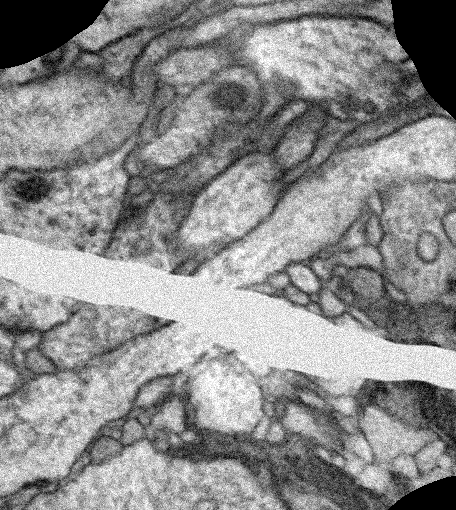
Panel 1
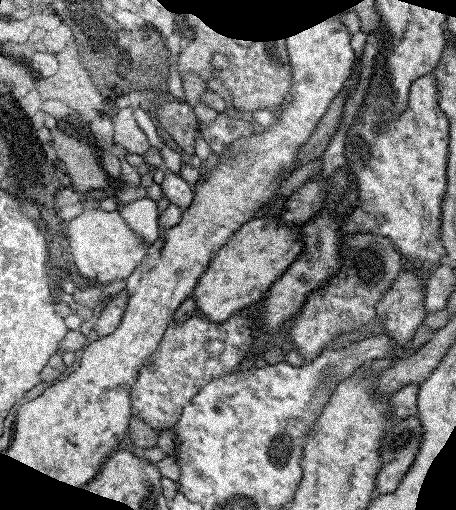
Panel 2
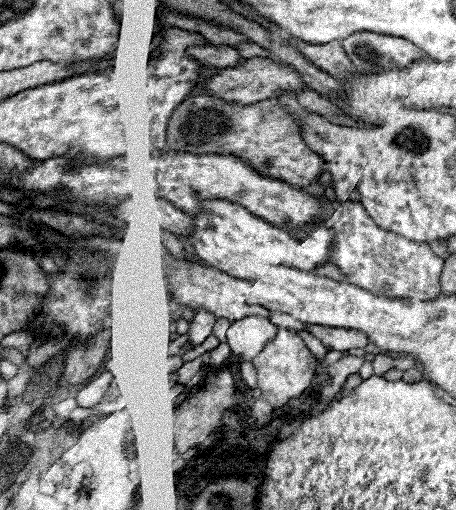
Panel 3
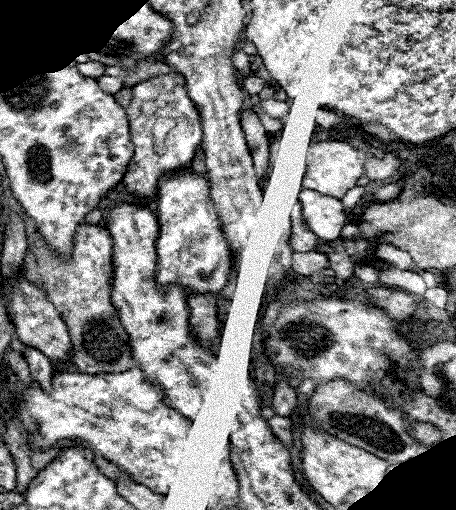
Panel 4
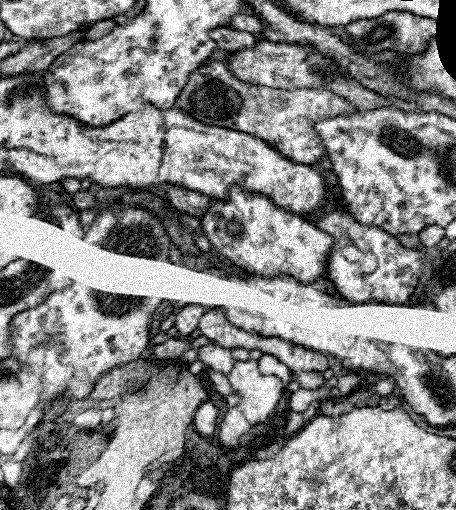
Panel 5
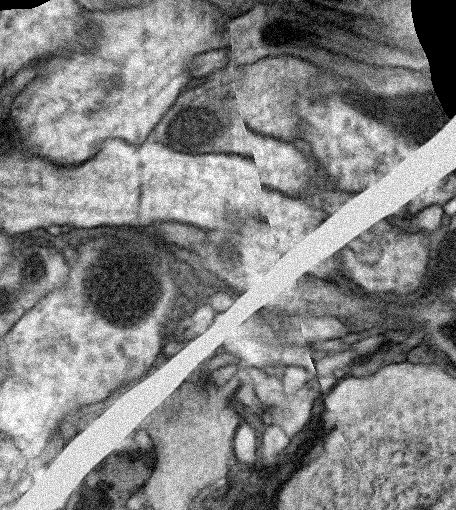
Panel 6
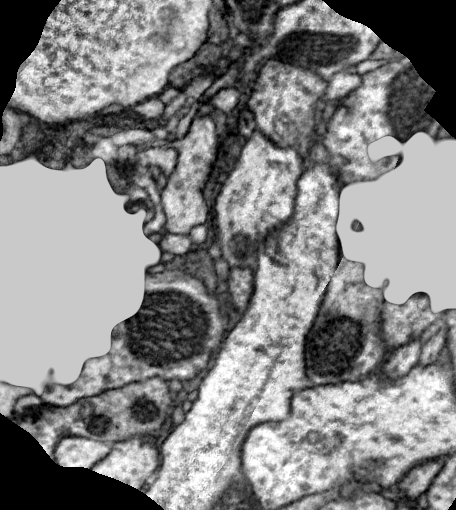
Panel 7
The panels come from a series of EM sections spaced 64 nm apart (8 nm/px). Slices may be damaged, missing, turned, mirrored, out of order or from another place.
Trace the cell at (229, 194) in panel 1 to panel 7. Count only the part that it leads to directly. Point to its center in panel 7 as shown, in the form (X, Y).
(257, 196)

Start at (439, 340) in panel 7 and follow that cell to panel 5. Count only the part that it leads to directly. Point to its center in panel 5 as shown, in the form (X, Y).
(251, 25)

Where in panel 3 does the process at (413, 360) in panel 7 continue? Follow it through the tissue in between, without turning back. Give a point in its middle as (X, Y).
(216, 57)

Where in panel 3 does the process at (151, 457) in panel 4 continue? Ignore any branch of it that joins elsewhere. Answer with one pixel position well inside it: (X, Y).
(97, 115)

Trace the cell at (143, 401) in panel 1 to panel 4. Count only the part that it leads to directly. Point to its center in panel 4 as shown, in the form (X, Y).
(259, 143)

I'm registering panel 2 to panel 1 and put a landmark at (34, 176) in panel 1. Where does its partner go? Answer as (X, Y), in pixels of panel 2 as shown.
(294, 452)

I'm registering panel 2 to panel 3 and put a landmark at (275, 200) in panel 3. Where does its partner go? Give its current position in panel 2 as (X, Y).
(281, 305)

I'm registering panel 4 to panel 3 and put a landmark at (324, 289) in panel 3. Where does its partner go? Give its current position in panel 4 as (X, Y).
(217, 167)

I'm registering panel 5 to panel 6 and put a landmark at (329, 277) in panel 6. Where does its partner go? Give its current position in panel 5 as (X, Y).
(322, 287)

